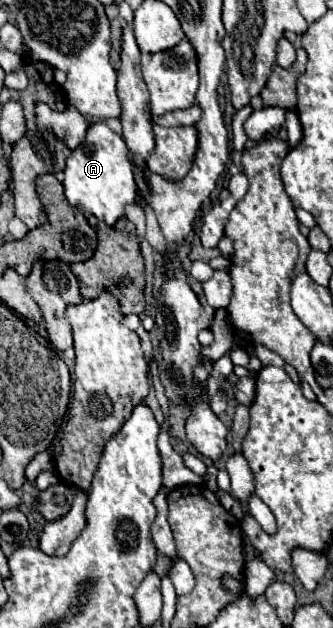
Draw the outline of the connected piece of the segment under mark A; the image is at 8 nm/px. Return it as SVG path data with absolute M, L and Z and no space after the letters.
M92 123L86 135L86 143L80 143L66 159L64 193L68 203L80 211L96 215L106 225L114 225L124 215L124 207L132 203L134 197L138 197L128 153L130 151L124 139L116 135L106 123Z

